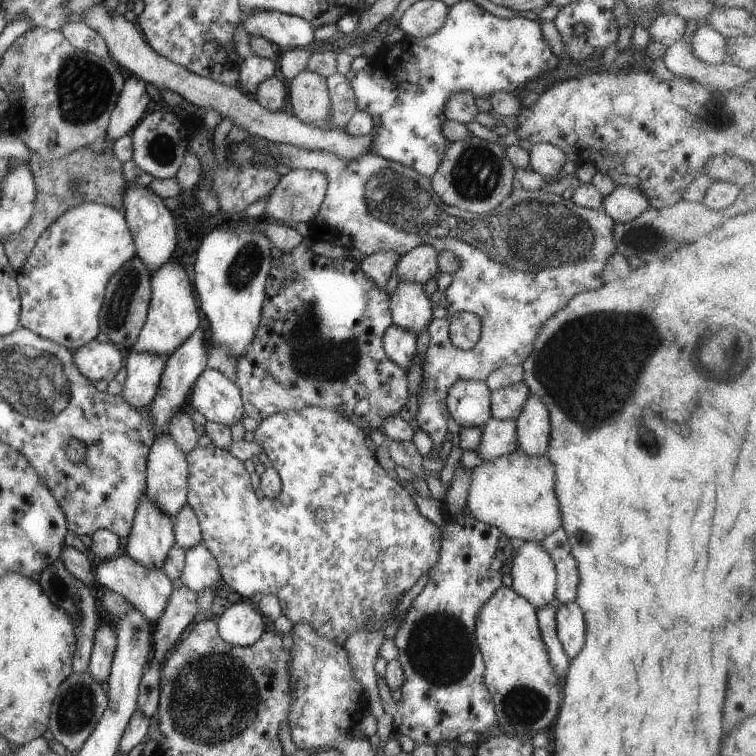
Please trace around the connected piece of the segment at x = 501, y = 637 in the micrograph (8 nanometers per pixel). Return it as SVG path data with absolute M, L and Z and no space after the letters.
M510 586L499 587L483 604L475 621L476 639L485 663L484 683L491 693L498 716L498 729L510 737L535 735L553 725L561 706L559 677L550 665L549 657L541 636L537 608L525 600Z

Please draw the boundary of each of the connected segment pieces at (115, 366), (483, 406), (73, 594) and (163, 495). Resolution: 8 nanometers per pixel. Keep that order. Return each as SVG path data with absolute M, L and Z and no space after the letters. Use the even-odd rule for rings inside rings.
M97 339L71 352L74 365L78 371L89 380L113 380L122 367L122 352L111 341L107 344Z
M459 381L450 388L447 406L457 427L483 427L491 419L491 391L486 381Z
M58 558L50 565L47 565L44 570L37 576L39 584L47 593L50 601L61 607L75 621L74 631L77 637L77 650L73 659L73 672L86 673L89 671L91 655L95 640L95 633L98 628L98 618L96 615L96 598L90 592L92 588L86 585L82 580L72 575L63 564L63 561Z
M166 433L151 445L147 463L147 488L149 500L166 516L174 520L187 505L187 481L189 478L187 456Z

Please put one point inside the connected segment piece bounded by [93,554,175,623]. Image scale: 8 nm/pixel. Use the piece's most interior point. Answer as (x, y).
(149, 591)

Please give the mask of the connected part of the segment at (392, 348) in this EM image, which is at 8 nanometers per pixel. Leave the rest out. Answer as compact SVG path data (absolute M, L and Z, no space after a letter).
M394 324L386 330L383 337L383 348L387 358L406 372L413 362L416 346L417 336Z

